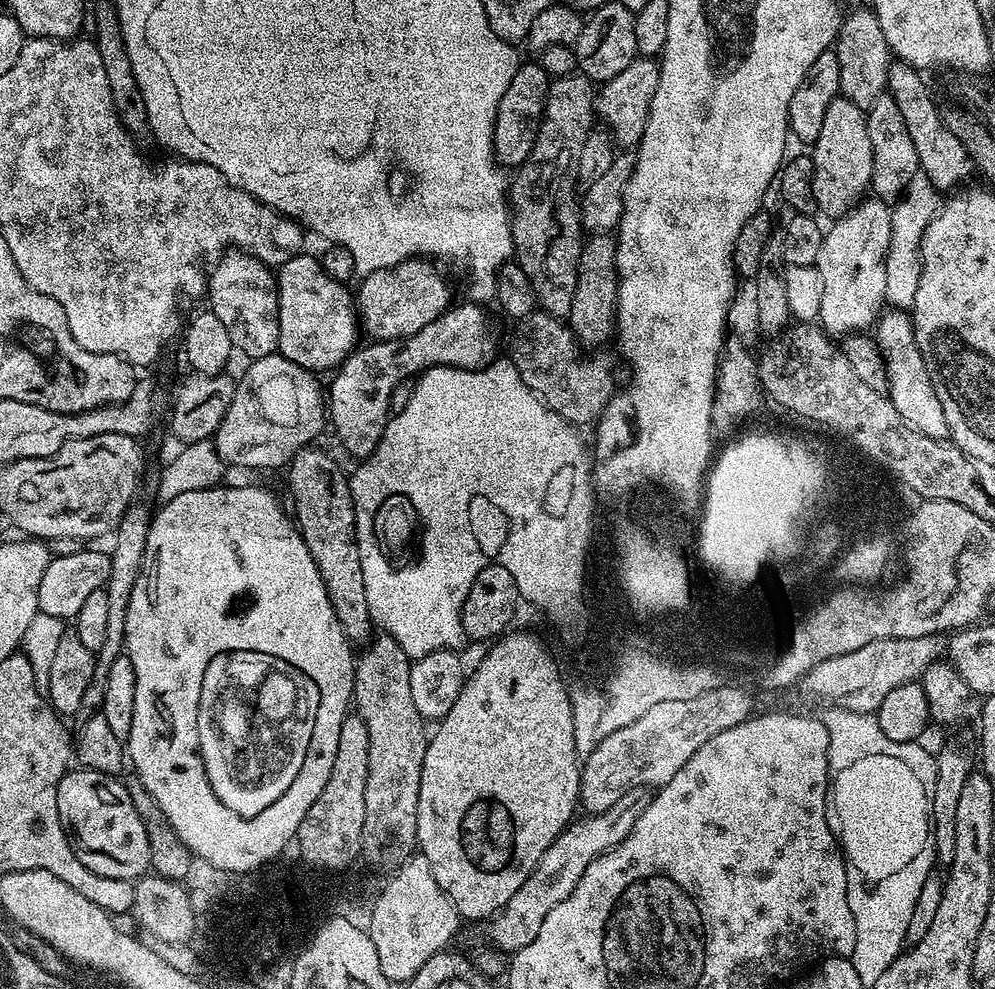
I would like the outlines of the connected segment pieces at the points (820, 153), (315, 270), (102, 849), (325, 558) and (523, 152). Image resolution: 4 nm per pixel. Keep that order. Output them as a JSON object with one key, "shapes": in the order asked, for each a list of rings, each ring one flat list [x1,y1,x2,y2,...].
{"shapes":[[[839,95,830,102,822,118,822,130,816,143,811,145,810,155,814,166,814,198,822,213,839,218,865,199,872,183,874,150,870,146,870,130,865,109,854,106,846,97]],[[297,254,291,256,285,264,279,265,276,277,276,293,278,294,278,352,279,355,286,357,290,362,294,362,298,366,307,368,313,374,321,374,329,368,335,370,343,364,347,356,357,347,356,332,358,333,358,309,354,303,354,296,351,291,347,292,345,285,341,281,336,280,332,276,326,274,326,270,321,266,319,259,315,255,304,256,305,254]],[[81,767,65,772,58,782,58,814,82,866,94,874,135,882,149,871,150,841,123,779]],[[309,446,296,453,292,461,286,465,288,472,288,492,292,495,294,523,300,529,300,537,306,542,306,550,310,550,310,558,314,558,314,566,318,566,318,574,322,574,322,582,326,586,326,594,330,598,330,606,334,606,334,614,346,633,349,641,367,642,374,635,374,625,370,618,370,606,366,606,366,582,362,582,362,562,360,551,356,545,356,507,352,501,352,486,349,477,317,446]],[[538,62,521,63,514,78,510,78,510,86,506,86,502,102,498,102,498,114,492,123,492,155,496,163,505,169,519,169,534,150,534,142,540,133,540,119,544,116,549,83,546,70]]]}

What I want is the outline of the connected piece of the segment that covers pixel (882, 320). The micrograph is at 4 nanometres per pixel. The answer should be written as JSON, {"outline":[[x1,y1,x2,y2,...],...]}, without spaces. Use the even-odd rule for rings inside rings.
{"outline":[[904,310,885,311,874,325,874,339,880,356,884,359,884,373,888,379,886,395,891,400,894,410,902,414,902,422,906,422,910,430,926,434,926,438,949,439,946,413,942,410,942,402,938,402,938,394,934,394,930,376,926,374,926,364,922,362,914,338,911,315]]}

